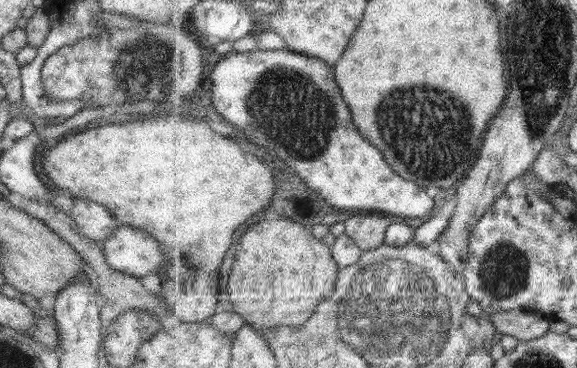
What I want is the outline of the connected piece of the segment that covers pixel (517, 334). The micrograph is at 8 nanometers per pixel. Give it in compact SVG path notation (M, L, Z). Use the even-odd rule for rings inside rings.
M522 309L501 310L488 316L499 335L508 334L519 341L544 336L550 330L550 322L542 313L530 313Z

